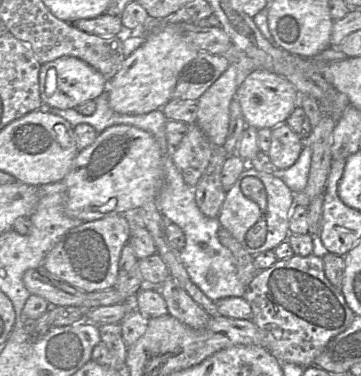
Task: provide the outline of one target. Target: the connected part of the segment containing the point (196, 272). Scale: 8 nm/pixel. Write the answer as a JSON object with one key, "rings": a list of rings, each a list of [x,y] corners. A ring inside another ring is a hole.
{"rings":[[[107,89],[95,99],[95,102],[96,110],[90,116],[79,113],[75,108],[62,110],[42,105],[41,110],[65,118],[73,127],[82,123],[89,124],[97,133],[118,124],[135,126],[150,133],[157,141],[162,154],[163,182],[156,197],[156,205],[164,218],[170,223],[178,225],[184,232],[185,246],[180,250],[180,258],[191,281],[214,303],[226,297],[244,297],[247,287],[238,278],[234,256],[227,247],[221,244],[218,238],[218,231],[221,228],[218,218],[209,218],[200,211],[195,201],[195,188],[185,183],[182,174],[171,158],[173,148],[169,146],[166,140],[167,118],[163,111],[157,109],[141,115],[118,114],[110,108]],[[208,273],[215,276],[215,284],[208,283]]]}

